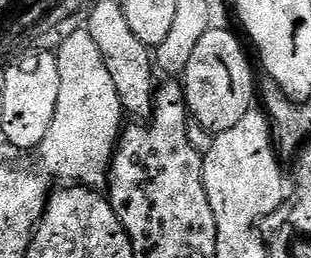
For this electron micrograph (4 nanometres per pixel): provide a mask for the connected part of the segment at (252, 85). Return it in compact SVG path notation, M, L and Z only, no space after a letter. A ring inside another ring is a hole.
M212 26L195 44L188 67L181 74L190 118L211 131L212 136L232 129L241 117L253 109L257 99L256 76L255 71L251 72L251 63L238 37L223 27Z

